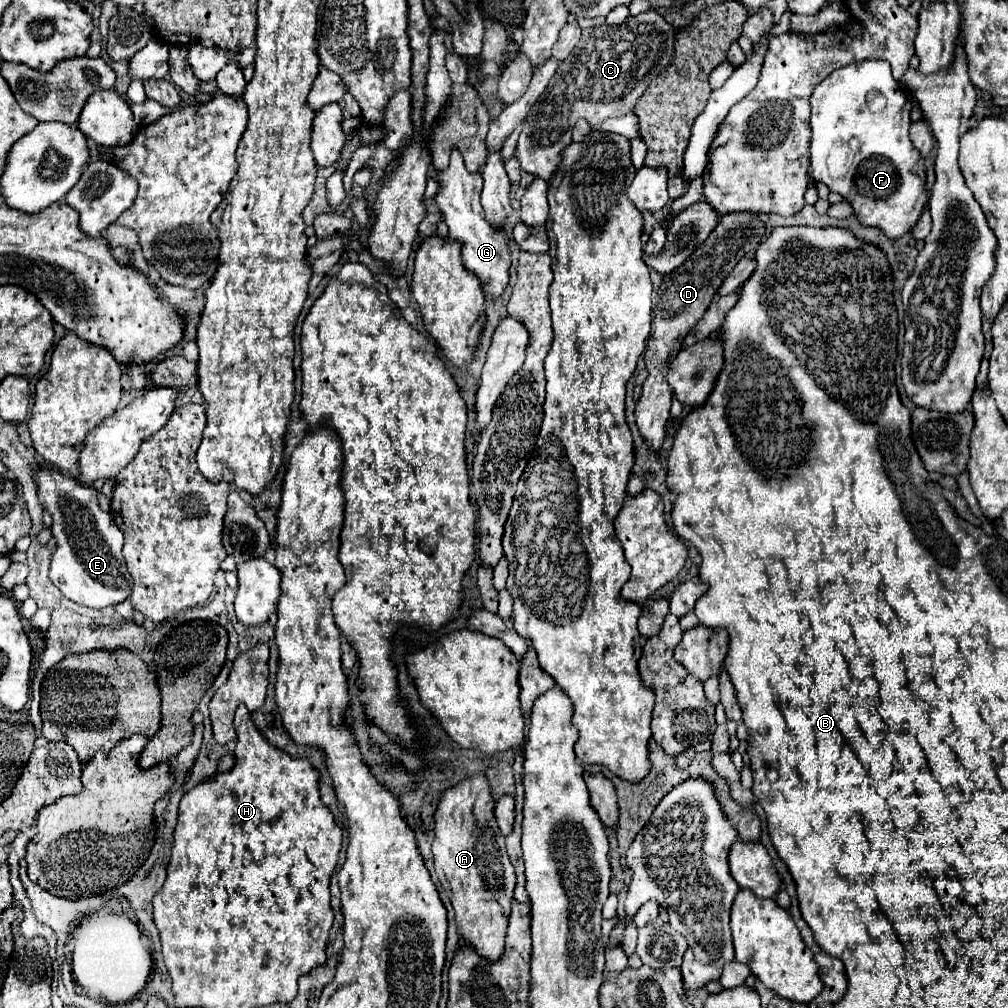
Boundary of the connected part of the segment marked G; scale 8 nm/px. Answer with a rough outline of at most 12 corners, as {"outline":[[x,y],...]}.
{"outline":[[453,148],[435,202],[491,296],[509,282],[507,236],[481,206],[483,176]]}

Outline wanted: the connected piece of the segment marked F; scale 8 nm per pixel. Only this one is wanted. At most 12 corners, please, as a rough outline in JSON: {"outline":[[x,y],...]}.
{"outline":[[883,60],[811,96],[811,176],[901,238],[925,204]]}

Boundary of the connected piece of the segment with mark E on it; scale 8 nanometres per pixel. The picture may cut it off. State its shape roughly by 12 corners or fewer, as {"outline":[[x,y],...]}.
{"outline":[[33,468],[57,548],[51,582],[73,602],[131,596],[123,532],[93,488]]}

